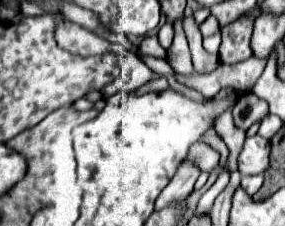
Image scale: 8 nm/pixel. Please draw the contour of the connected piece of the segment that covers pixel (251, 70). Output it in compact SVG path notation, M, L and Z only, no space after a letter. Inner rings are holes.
M250 57L238 65L218 65L212 73L206 73L206 75L194 73L192 77L178 77L178 81L200 91L208 99L212 99L224 87L232 87L236 91L248 93L252 91L254 83L262 75L266 63L268 63L268 57L266 59Z

